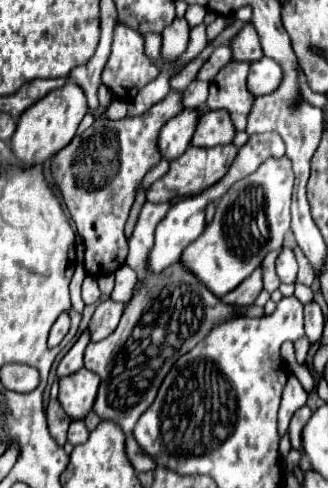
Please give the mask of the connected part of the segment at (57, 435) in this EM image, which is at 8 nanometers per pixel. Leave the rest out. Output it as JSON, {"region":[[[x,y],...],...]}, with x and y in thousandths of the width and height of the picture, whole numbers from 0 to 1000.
{"region":[[[155,822],[143,834],[143,871],[149,871],[149,887],[155,895],[174,904],[174,912],[198,912],[204,904],[204,879],[210,879],[216,859],[204,855],[204,846],[186,842],[174,822]]]}

